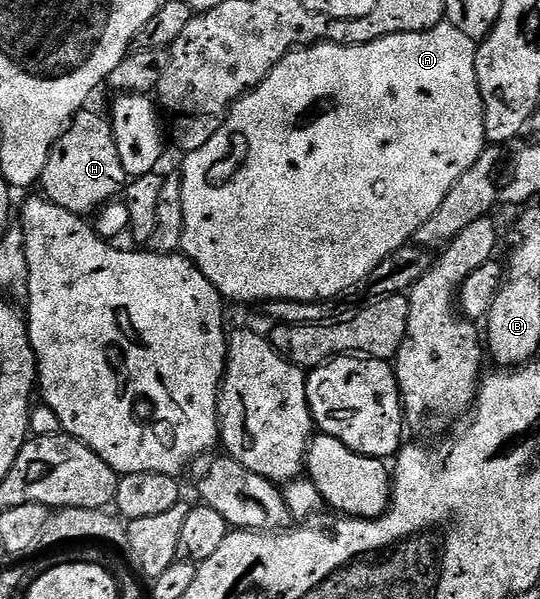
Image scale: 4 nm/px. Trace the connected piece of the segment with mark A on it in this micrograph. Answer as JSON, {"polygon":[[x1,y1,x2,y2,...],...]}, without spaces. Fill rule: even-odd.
{"polygon":[[442,23,422,33,387,35,383,39,375,39,371,43,363,43,362,45,318,43,294,49,270,71,267,79,263,79,263,83,259,83,257,88,251,90,250,93,244,93,238,101,229,106,229,112,226,113,224,121,221,122,219,131,215,135,211,135,211,139,207,139,207,143,203,143,203,147,199,147,199,151,184,154,183,160,185,162,182,163,181,170,179,170,181,190,183,191,183,239,181,240,180,252,197,266,199,272,220,291,226,302,303,301,308,303,323,301,329,303,334,300,332,297,337,297,340,293,355,288,356,285,358,288,367,279,367,275,371,275,371,271,375,271,375,267,379,267,379,263,383,263,383,259,387,259,387,255,391,255,403,248,404,245,410,244,415,231,419,231,419,227,423,227,423,223,427,223,431,219,431,215,435,215,435,211,439,211,439,203,443,203,443,199,447,199,447,191,451,191,451,187,455,187,459,175,463,175,463,171,467,171,467,167,471,167,471,163,475,163,475,159,479,159,479,155,487,147,485,128,483,127,485,108,483,107,483,99,479,95,477,76,475,75,476,58,477,45,475,42,467,35,463,35,463,31,459,31,448,23]]}

